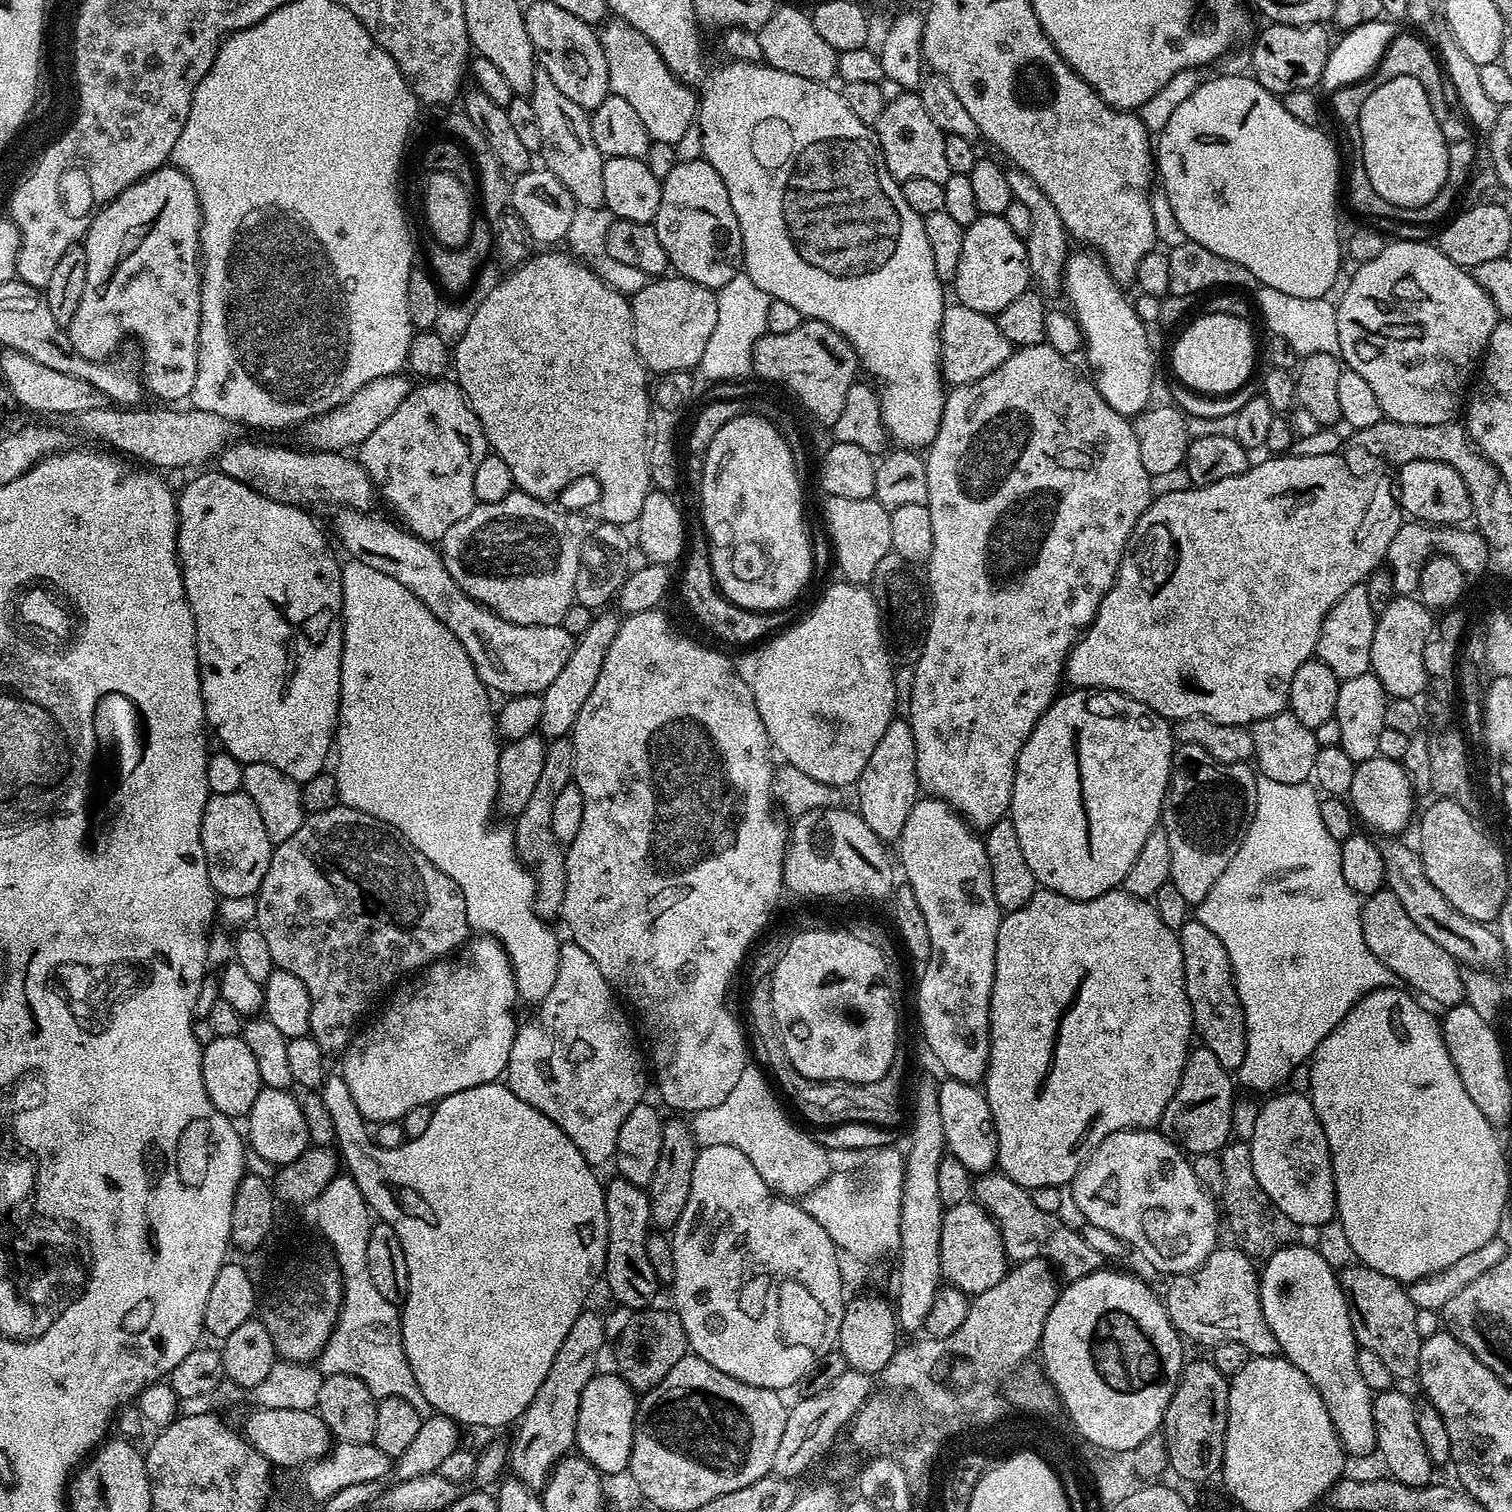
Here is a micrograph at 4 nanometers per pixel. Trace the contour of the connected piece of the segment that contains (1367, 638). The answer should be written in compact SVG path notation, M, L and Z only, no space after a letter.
M1355 584L1334 602L1330 614L1322 622L1322 630L1318 634L1318 642L1314 653L1315 659L1321 660L1337 678L1349 680L1358 678L1358 674L1366 674L1370 671L1370 646L1374 646L1374 630L1376 629L1377 615L1370 610L1367 586Z

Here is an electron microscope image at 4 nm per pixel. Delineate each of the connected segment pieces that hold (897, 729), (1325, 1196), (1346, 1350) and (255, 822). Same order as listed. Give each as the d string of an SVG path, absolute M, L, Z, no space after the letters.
M893 718L890 726L886 726L886 734L882 734L878 746L874 746L874 754L870 754L866 770L856 779L854 791L860 799L860 817L868 829L885 842L899 841L902 826L906 826L906 818L910 818L910 810L922 792L916 776L914 730L907 719Z
M1283 1092L1269 1095L1265 1099L1268 1101L1260 1104L1258 1122L1250 1141L1254 1174L1258 1178L1258 1186L1266 1190L1270 1202L1274 1202L1274 1206L1278 1206L1278 1210L1282 1210L1286 1218L1293 1220L1297 1226L1304 1227L1305 1224L1311 1230L1316 1230L1336 1216L1336 1183L1330 1150L1311 1099L1307 1095L1299 1096L1296 1092Z
M1290 1244L1263 1261L1264 1268L1262 1264L1258 1272L1260 1309L1274 1338L1280 1343L1283 1359L1298 1366L1298 1370L1302 1370L1302 1374L1306 1374L1306 1378L1310 1378L1312 1385L1320 1391L1322 1402L1330 1414L1330 1422L1340 1437L1341 1448L1349 1457L1373 1455L1376 1452L1376 1431L1372 1413L1374 1394L1366 1386L1362 1374L1358 1374L1358 1345L1356 1335L1352 1333L1352 1312L1348 1307L1348 1300L1344 1297L1337 1269L1328 1265L1315 1247L1303 1248L1302 1244Z
M243 790L234 794L209 795L202 814L200 845L204 847L210 886L216 891L217 897L255 897L262 886L262 878L266 878L274 845L272 839L266 834L266 822L262 822L262 814L258 814L258 806L254 806L254 798L250 798Z

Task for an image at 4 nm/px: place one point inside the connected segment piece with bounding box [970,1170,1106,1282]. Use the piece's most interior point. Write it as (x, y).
(1027, 1233)

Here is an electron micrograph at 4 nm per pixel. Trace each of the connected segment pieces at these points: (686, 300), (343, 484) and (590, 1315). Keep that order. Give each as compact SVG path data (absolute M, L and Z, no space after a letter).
M668 274L663 278L656 278L647 283L644 288L638 290L631 297L630 303L632 305L632 337L636 340L636 353L640 356L640 360L644 363L645 369L649 373L687 372L699 365L702 358L702 350L706 350L706 341L710 338L710 333L714 331L715 324L718 323L718 302L716 301L716 292L713 289L702 286L693 280L687 280L685 276L679 274Z
M237 439L236 443L225 448L218 457L219 471L226 473L243 484L277 500L280 504L340 504L344 508L368 510L377 499L376 487L360 464L359 459L344 452L307 450L295 452L292 448L278 448L274 444L255 444L252 440Z
M591 1310L580 1312L550 1366L550 1374L546 1374L542 1386L538 1386L538 1394L534 1394L530 1406L514 1428L516 1437L510 1443L510 1472L527 1488L543 1489L556 1463L573 1451L578 1426L578 1402L582 1402L582 1390L586 1390L586 1382L597 1375L596 1355L603 1348L603 1314Z

